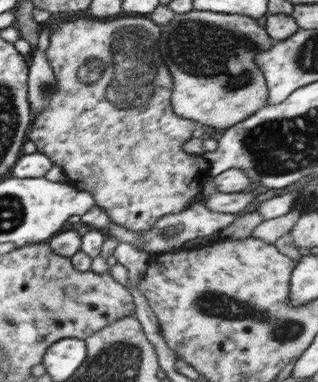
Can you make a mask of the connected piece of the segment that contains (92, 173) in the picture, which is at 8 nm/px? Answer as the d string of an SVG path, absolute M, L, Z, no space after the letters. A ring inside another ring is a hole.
M146 16L106 18L104 22L78 19L56 27L46 57L54 68L60 87L52 96L50 106L38 114L36 128L30 134L30 140L36 140L40 153L50 156L54 164L60 164L68 181L86 182L84 186L76 185L96 196L96 206L103 209L111 224L135 233L148 231L164 215L184 210L200 192L208 170L207 159L182 151L197 122L180 118L171 109L169 73L166 68L158 68L158 72L154 68L154 64L162 64L156 48L158 32L160 26ZM152 76L160 82L154 92Z

